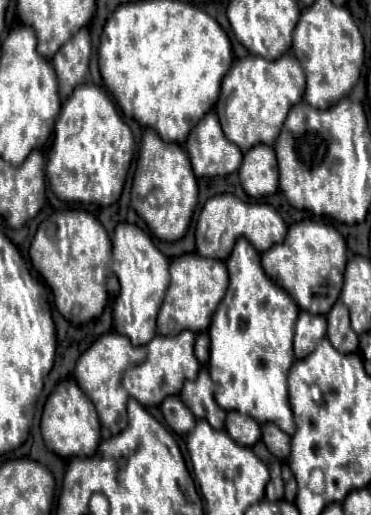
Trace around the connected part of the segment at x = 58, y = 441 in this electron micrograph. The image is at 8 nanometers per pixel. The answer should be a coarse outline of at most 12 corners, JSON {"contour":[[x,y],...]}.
{"contour":[[75,380],[59,382],[41,416],[45,446],[93,456],[101,424]]}

